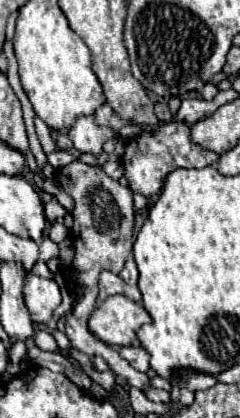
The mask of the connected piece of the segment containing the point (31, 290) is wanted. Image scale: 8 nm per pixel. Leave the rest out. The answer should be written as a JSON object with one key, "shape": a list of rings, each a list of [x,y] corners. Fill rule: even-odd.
{"shape":[[[28,273],[22,293],[32,321],[48,323],[52,319],[54,309],[62,303],[62,281],[58,281],[58,277],[46,279]]]}

